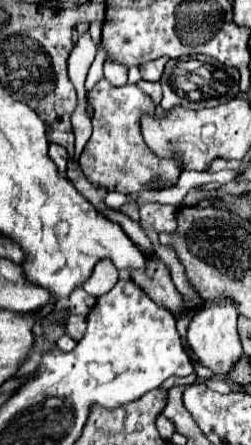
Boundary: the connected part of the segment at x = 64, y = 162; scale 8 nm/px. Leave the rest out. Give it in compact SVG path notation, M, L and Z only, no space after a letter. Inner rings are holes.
M50 144L50 158L52 162L58 166L58 172L66 174L66 168L68 168L68 152L64 146L58 146L58 144Z

